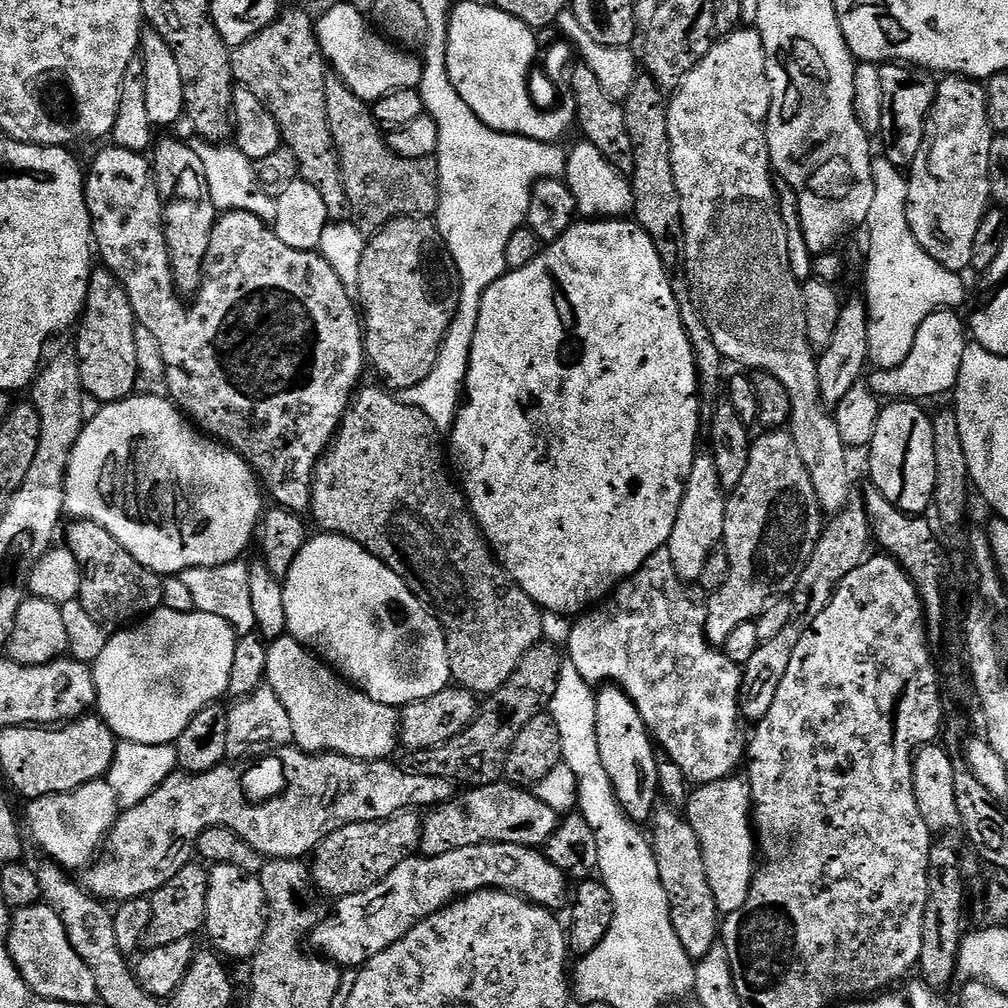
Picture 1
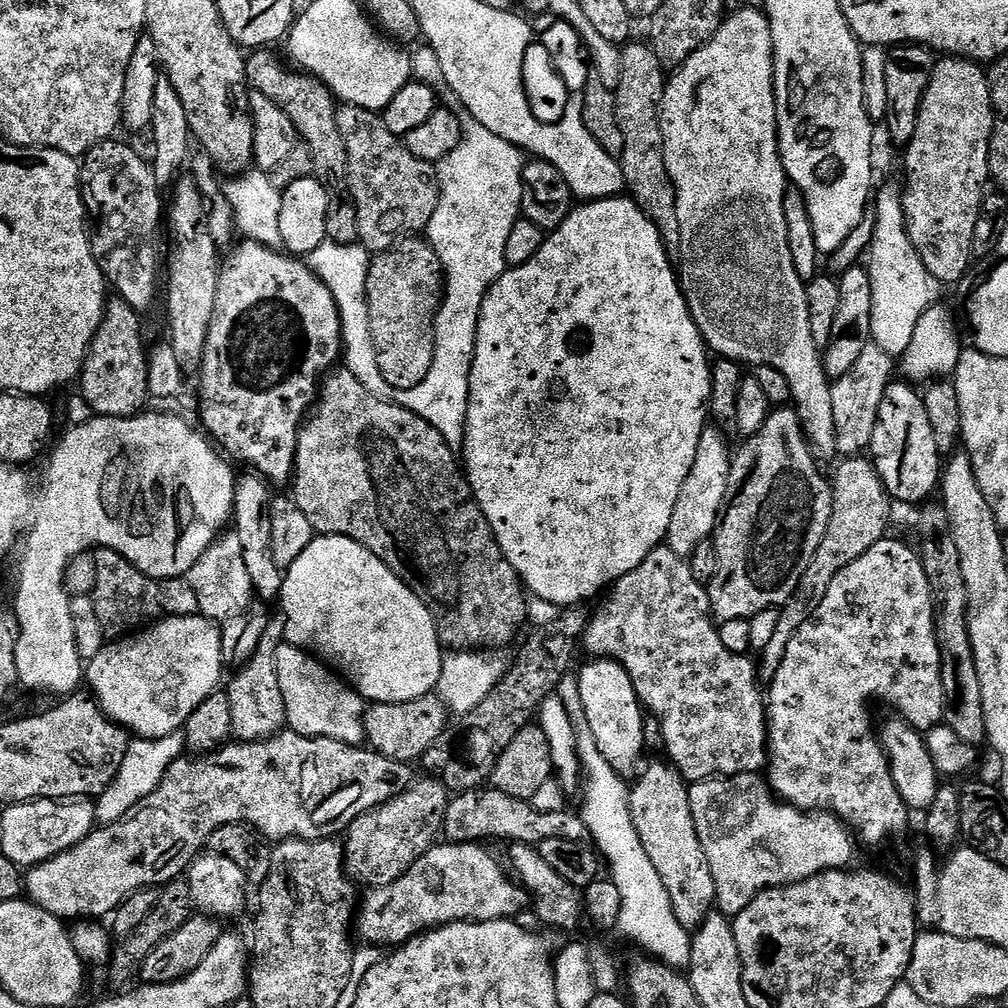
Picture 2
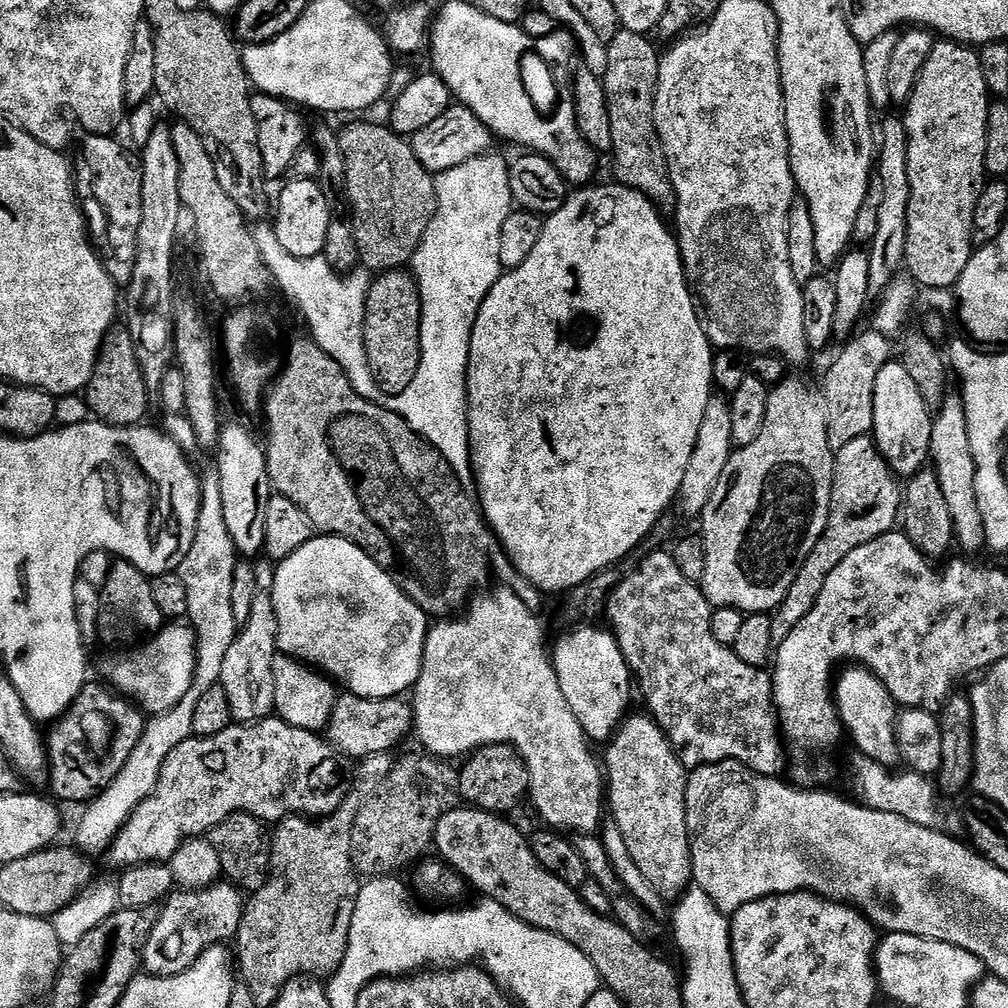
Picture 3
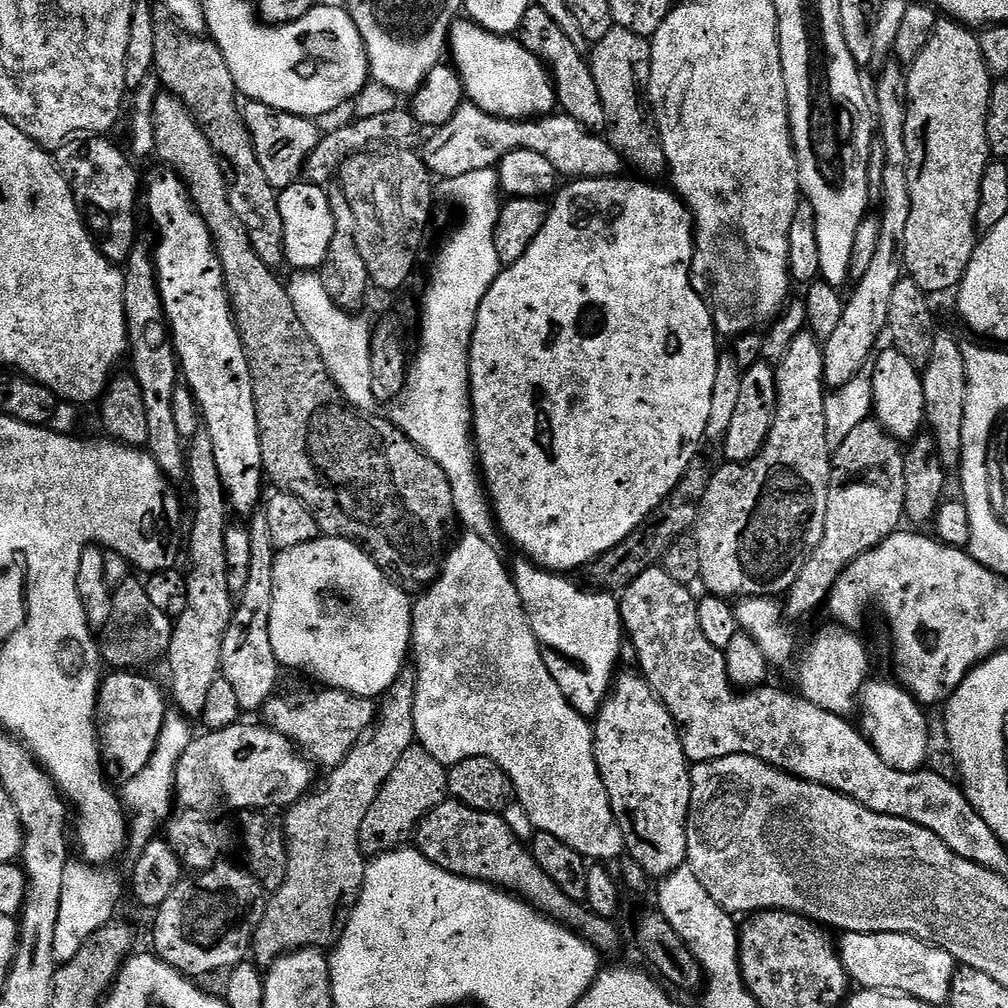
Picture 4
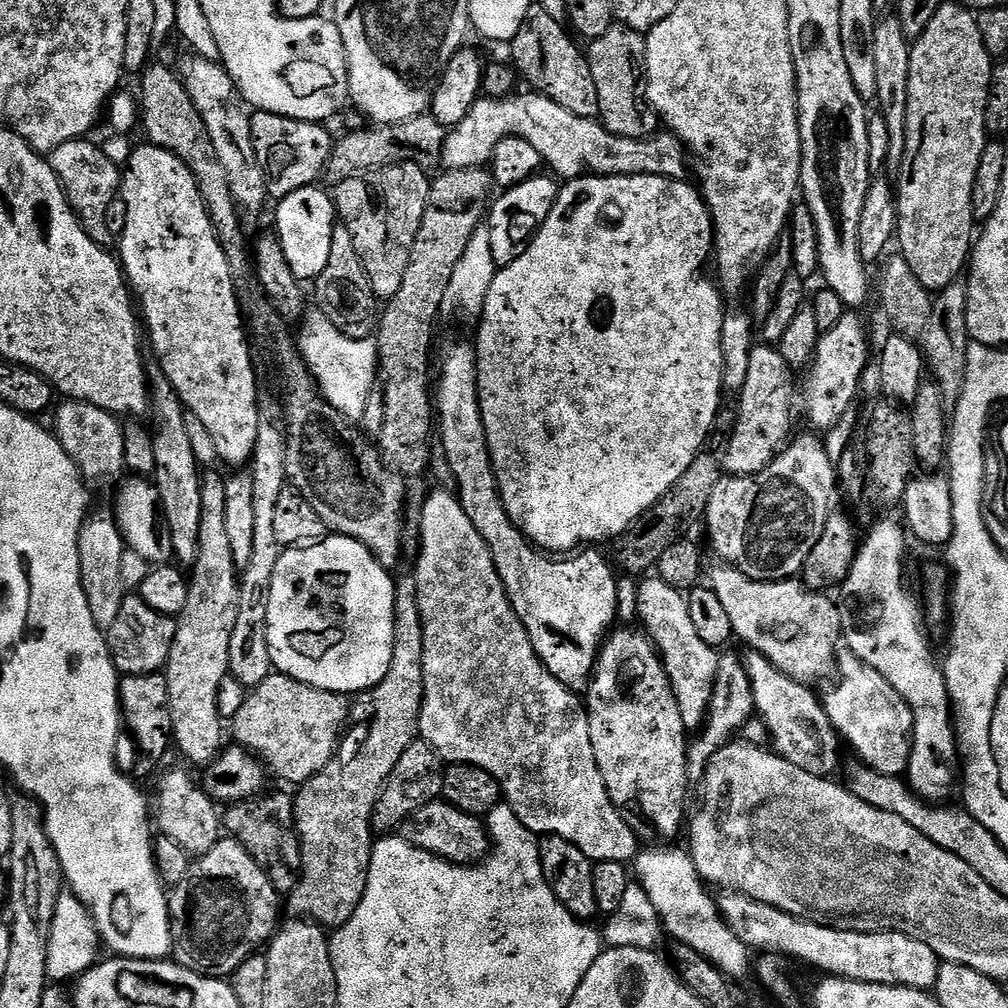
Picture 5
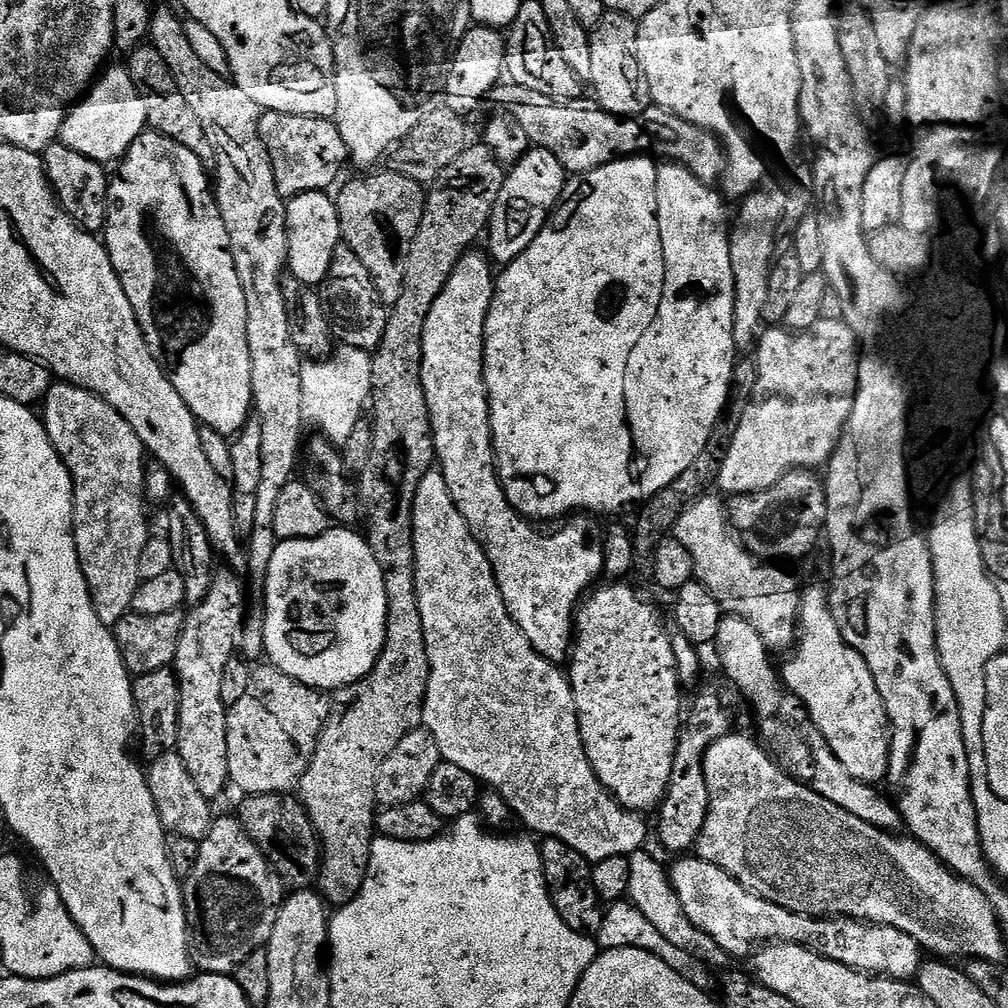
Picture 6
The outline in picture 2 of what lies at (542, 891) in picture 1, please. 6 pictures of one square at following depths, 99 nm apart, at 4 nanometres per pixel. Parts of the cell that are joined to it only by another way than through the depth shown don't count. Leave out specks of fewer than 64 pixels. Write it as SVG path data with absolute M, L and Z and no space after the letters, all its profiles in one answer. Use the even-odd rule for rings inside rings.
M443 842L437 848L429 847L421 854L393 884L385 888L372 888L369 896L363 897L354 920L354 932L368 944L392 944L399 946L408 943L421 930L440 928L443 924L457 924L460 920L479 922L481 920L507 920L519 917L524 907L529 907L530 896L510 875L509 869L500 865L500 860L491 852L491 847L483 843L454 844Z

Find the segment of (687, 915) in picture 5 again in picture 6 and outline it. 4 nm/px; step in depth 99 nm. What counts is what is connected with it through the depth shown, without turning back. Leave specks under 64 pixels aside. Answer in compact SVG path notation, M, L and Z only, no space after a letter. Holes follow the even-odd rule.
M640 850L633 851L632 855L628 857L628 861L630 862L630 890L628 896L631 904L646 916L647 921L652 922L655 929L671 945L688 951L696 958L707 961L712 966L729 963L728 953L720 949L718 942L714 942L714 938L710 938L710 934L698 930L698 926L694 926L694 922L690 922L690 918L682 910L682 902L678 902L678 894L674 890L666 868L663 868L650 853L640 852Z

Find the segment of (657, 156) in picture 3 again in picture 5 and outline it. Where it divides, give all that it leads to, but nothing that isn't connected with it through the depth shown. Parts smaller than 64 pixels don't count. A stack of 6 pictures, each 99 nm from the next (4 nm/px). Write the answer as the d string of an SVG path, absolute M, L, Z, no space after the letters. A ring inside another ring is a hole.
M614 26L602 34L602 38L587 45L586 55L590 62L590 74L594 74L594 86L598 86L598 106L601 124L615 136L638 138L652 135L658 128L658 117L646 95L644 78L645 37L634 28Z

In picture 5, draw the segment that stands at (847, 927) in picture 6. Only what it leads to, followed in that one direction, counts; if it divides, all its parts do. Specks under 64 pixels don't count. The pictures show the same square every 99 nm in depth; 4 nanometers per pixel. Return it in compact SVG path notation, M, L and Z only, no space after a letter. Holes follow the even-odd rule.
M728 892L718 907L728 923L728 929L750 950L760 954L775 954L781 958L793 956L812 968L821 968L824 974L842 980L857 980L867 984L893 984L903 988L935 989L938 970L942 963L939 956L926 942L918 942L897 932L855 932L838 930L798 920L764 902L758 902L739 892Z

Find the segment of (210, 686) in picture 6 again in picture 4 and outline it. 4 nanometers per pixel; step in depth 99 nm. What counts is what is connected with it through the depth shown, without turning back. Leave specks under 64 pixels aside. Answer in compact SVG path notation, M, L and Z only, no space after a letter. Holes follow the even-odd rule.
M201 430L190 440L188 453L187 483L192 483L192 529L188 532L188 593L186 594L186 610L175 617L172 625L172 641L166 657L168 676L172 679L170 700L183 715L199 718L202 706L206 704L206 693L210 685L220 676L220 659L222 658L222 638L232 621L234 611L234 593L226 582L226 530L230 523L228 492L222 486L222 474L218 474L218 461L214 458L214 442L210 442L207 430Z

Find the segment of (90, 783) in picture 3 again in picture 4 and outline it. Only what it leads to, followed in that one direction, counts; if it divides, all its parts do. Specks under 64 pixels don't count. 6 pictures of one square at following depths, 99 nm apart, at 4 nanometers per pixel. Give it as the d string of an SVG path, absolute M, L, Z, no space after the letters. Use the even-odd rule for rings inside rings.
M112 670L101 679L100 692L96 695L96 730L102 768L109 781L123 782L146 770L146 762L150 762L150 754L158 746L158 734L169 711L165 689L163 692L148 674Z

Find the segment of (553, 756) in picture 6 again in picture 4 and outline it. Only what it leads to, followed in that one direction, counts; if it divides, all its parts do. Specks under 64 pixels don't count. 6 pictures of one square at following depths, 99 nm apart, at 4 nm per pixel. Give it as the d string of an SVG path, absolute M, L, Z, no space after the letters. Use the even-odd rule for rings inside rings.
M465 531L464 537L456 545L447 549L446 555L440 564L440 575L427 585L419 593L420 597L415 597L412 605L412 646L411 655L416 656L416 697L414 698L414 726L416 727L416 738L419 747L424 748L438 762L445 766L451 766L462 762L466 758L486 758L494 762L510 778L515 803L522 806L526 818L530 818L533 829L536 832L554 834L554 838L562 838L566 846L578 850L585 858L592 862L608 862L604 860L616 860L621 855L625 855L624 839L622 830L614 818L614 810L610 806L610 798L606 794L606 786L600 777L600 771L594 758L594 742L592 741L593 725L589 717L574 710L570 702L558 690L558 682L550 678L550 670L546 670L546 662L540 653L540 644L534 638L530 622L524 613L522 602L518 598L518 590L512 581L512 574L509 565L504 565L504 560L497 548L490 546L487 542L482 542L478 534Z

